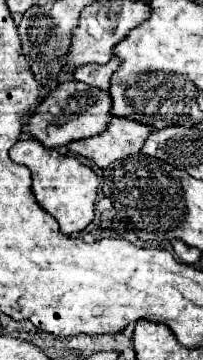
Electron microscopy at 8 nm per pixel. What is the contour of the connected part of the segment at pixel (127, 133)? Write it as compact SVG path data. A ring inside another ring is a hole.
M111 117L107 129L97 137L73 141L67 149L75 155L83 155L97 167L109 167L113 161L135 155L141 151L147 135L153 129L131 119Z

